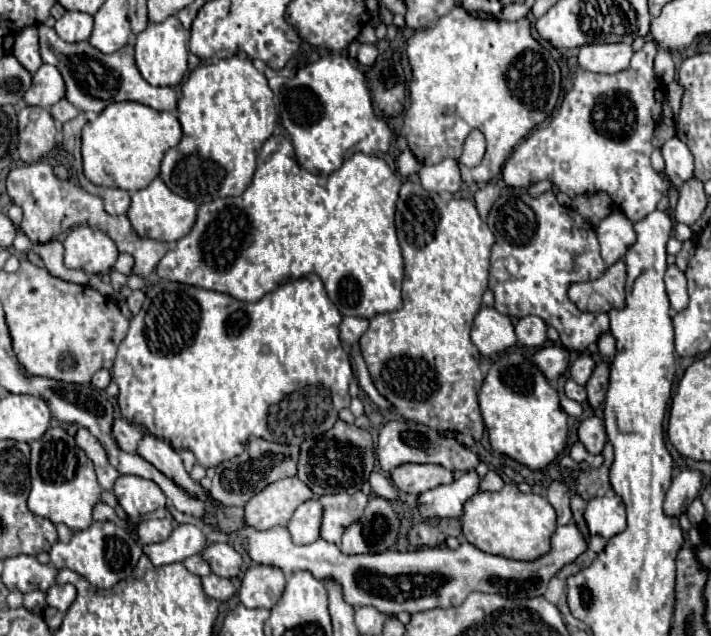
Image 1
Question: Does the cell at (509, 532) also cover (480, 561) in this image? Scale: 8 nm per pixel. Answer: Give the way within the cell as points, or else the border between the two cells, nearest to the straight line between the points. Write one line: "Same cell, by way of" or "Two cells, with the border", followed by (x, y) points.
Two cells, with the border (462, 538), (482, 550), (482, 552), (503, 556), (512, 560), (531, 562), (541, 558), (550, 551), (551, 537), (554, 535), (557, 526)

